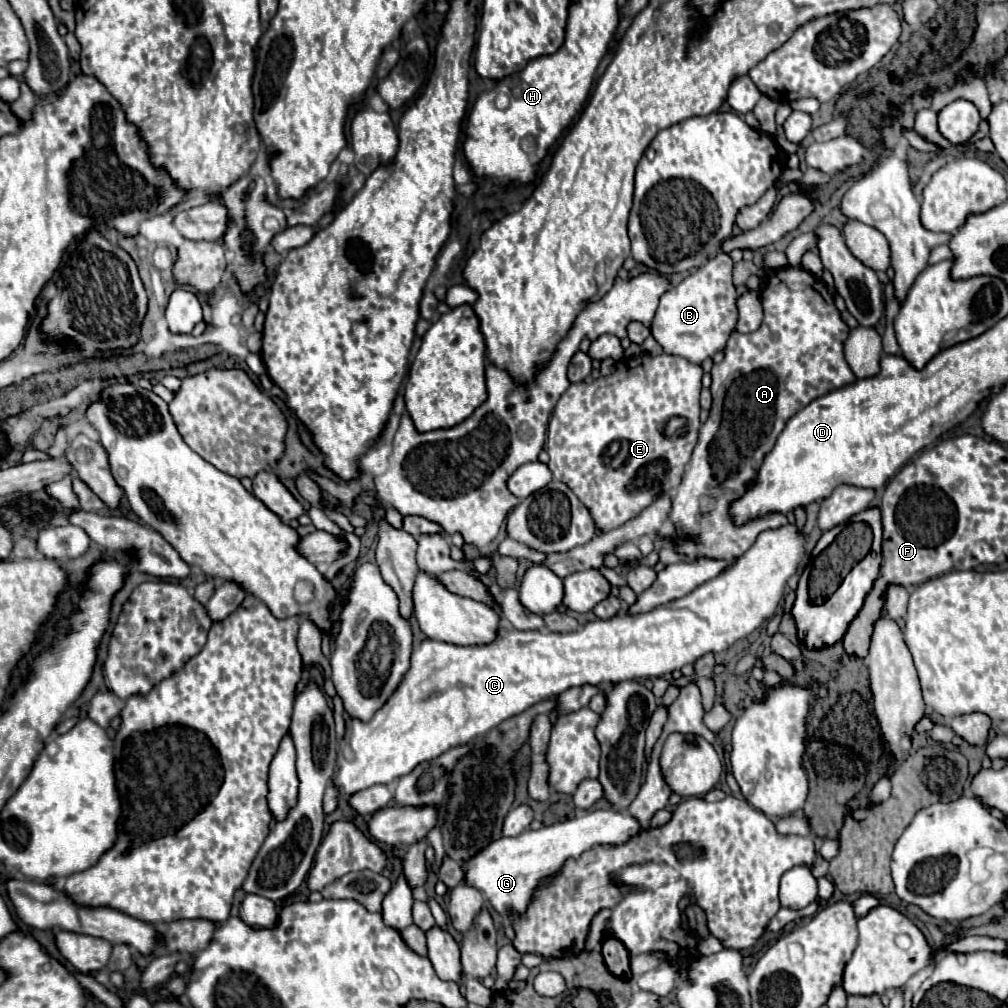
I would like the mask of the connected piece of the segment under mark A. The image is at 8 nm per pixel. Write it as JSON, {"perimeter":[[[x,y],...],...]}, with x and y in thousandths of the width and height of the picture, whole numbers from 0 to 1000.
{"perimeter":[[[781,264],[769,268],[759,284],[755,286],[755,302],[757,302],[757,321],[745,331],[727,329],[723,333],[719,355],[713,361],[707,361],[705,373],[705,391],[707,403],[701,419],[693,427],[693,438],[688,446],[686,458],[678,470],[678,476],[672,484],[666,504],[666,516],[670,520],[670,530],[686,532],[686,538],[670,542],[672,548],[682,550],[684,556],[691,552],[705,554],[731,554],[739,550],[751,532],[759,526],[771,526],[781,520],[777,510],[763,510],[759,514],[749,514],[739,522],[729,522],[721,510],[723,498],[733,494],[739,488],[739,480],[747,476],[749,466],[753,464],[757,452],[767,444],[771,433],[775,431],[779,419],[799,405],[805,397],[848,379],[848,371],[836,355],[836,339],[842,335],[842,325],[834,317],[832,308],[828,306],[826,294],[818,286],[818,280],[809,272],[801,270],[795,264]]]}

